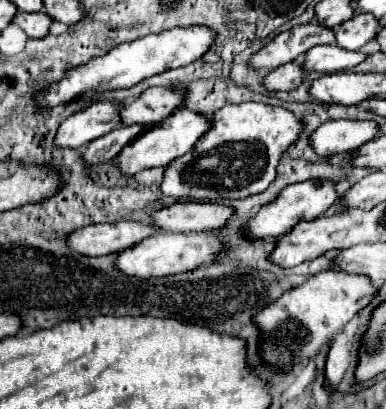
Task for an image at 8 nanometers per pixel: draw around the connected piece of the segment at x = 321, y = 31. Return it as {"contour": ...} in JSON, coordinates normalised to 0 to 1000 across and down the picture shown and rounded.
{"contour":[[[816,54],[780,59],[728,78],[712,98],[702,98],[666,132],[655,132],[650,161],[707,171],[728,156],[769,147],[775,132],[790,132],[790,122],[806,122],[821,108],[868,108],[868,78]]]}

